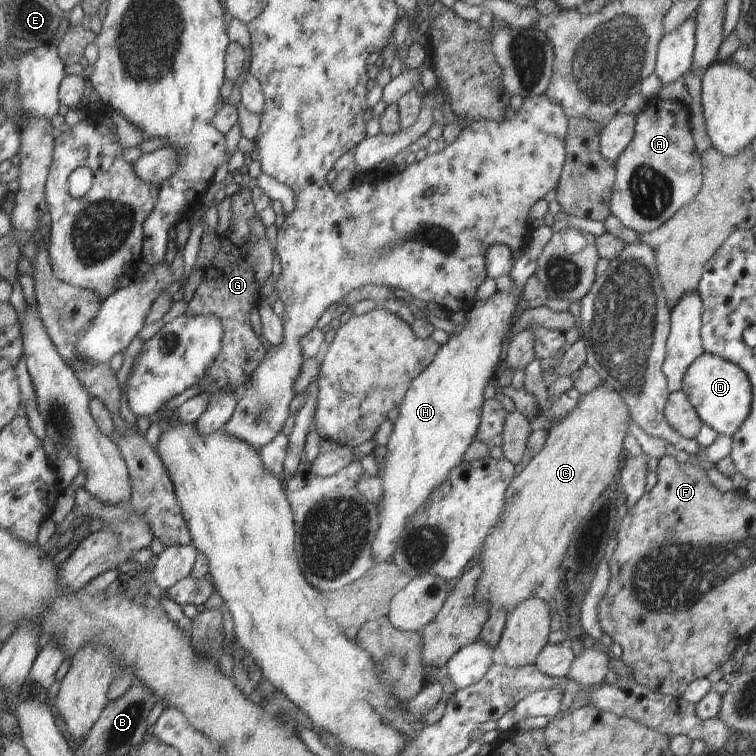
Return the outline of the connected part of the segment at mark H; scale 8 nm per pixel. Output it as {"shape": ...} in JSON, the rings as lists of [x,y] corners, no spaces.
{"shape":[[[545,223],[532,231],[528,252],[515,261],[510,273],[514,281],[514,291],[503,293],[498,290],[490,300],[476,299],[474,306],[465,313],[466,322],[462,326],[462,330],[449,336],[448,341],[437,352],[436,358],[432,360],[432,364],[429,364],[428,368],[424,368],[410,383],[410,388],[399,406],[400,416],[393,424],[393,431],[388,440],[388,453],[384,457],[384,468],[382,468],[380,476],[377,476],[382,482],[384,494],[382,494],[382,500],[377,506],[378,514],[380,514],[380,526],[374,537],[374,542],[372,542],[372,554],[374,554],[375,562],[391,560],[406,524],[416,516],[416,512],[420,508],[424,508],[424,504],[430,503],[432,494],[436,494],[440,484],[444,484],[444,480],[448,482],[450,472],[464,461],[464,454],[472,444],[476,430],[480,426],[481,412],[485,401],[484,388],[495,382],[494,370],[500,361],[502,341],[513,326],[518,308],[523,305],[520,303],[520,296],[524,285],[535,274],[536,260],[540,258],[544,246],[550,242],[552,235],[551,228]]]}

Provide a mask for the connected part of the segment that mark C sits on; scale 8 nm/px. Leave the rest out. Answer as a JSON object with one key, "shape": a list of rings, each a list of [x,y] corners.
{"shape":[[[602,384],[589,393],[580,394],[580,400],[572,412],[548,429],[542,450],[508,485],[502,520],[482,544],[479,560],[482,576],[476,586],[476,600],[484,600],[491,611],[505,608],[509,614],[517,604],[533,596],[534,590],[542,584],[550,570],[559,568],[567,553],[571,535],[581,528],[624,464],[624,439],[630,436],[630,419],[629,410],[620,394]]]}

